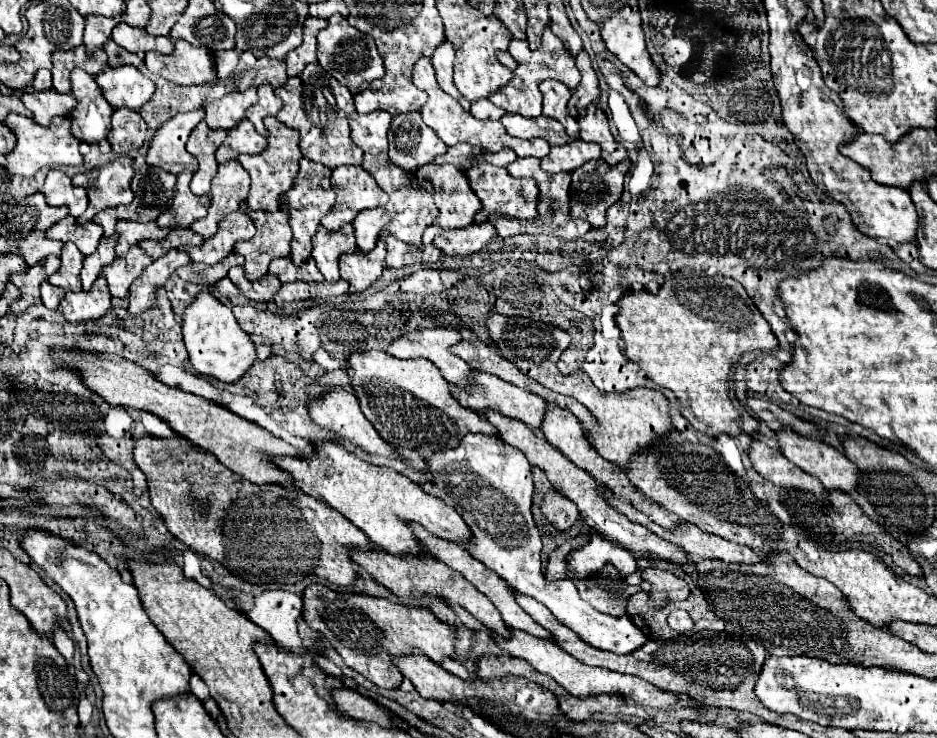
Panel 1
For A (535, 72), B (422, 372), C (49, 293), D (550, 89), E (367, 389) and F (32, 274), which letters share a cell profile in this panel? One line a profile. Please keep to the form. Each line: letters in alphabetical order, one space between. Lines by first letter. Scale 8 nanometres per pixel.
A
B E
C
D
F

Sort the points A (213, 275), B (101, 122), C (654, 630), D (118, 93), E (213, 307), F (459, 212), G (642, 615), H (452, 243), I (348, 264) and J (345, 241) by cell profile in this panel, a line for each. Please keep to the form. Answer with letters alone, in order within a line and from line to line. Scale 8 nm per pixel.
A
B
C G
D
E
F
H
I
J

